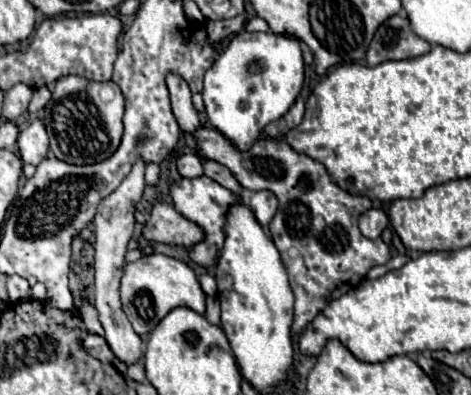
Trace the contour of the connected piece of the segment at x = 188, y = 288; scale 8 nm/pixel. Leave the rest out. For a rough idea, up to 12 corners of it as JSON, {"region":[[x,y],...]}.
{"region":[[152,253],[124,265],[122,309],[146,335],[174,307],[204,313],[194,271]]}

